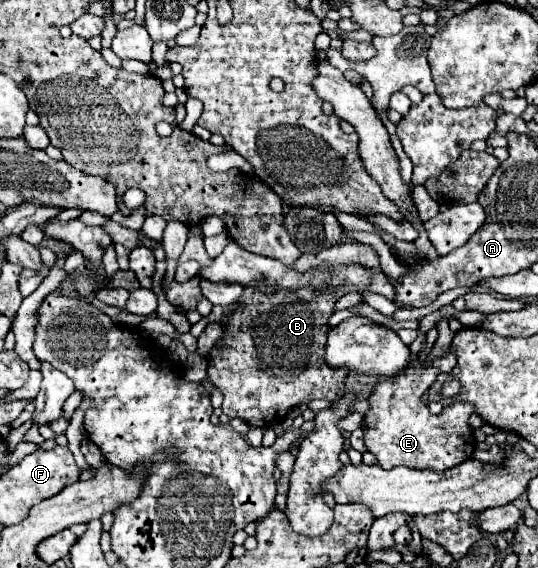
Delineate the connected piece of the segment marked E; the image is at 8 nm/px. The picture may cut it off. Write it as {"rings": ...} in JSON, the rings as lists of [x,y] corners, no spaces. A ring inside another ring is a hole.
{"rings":[[[449,348],[441,358],[429,360],[429,354],[413,358],[401,376],[377,380],[367,400],[369,410],[363,418],[363,432],[365,446],[377,456],[381,468],[453,468],[473,458],[475,438],[469,416],[475,412],[474,406],[469,402],[454,402],[444,407],[439,415],[432,414],[427,408],[429,386],[441,372],[451,372],[455,364],[457,360]]]}

